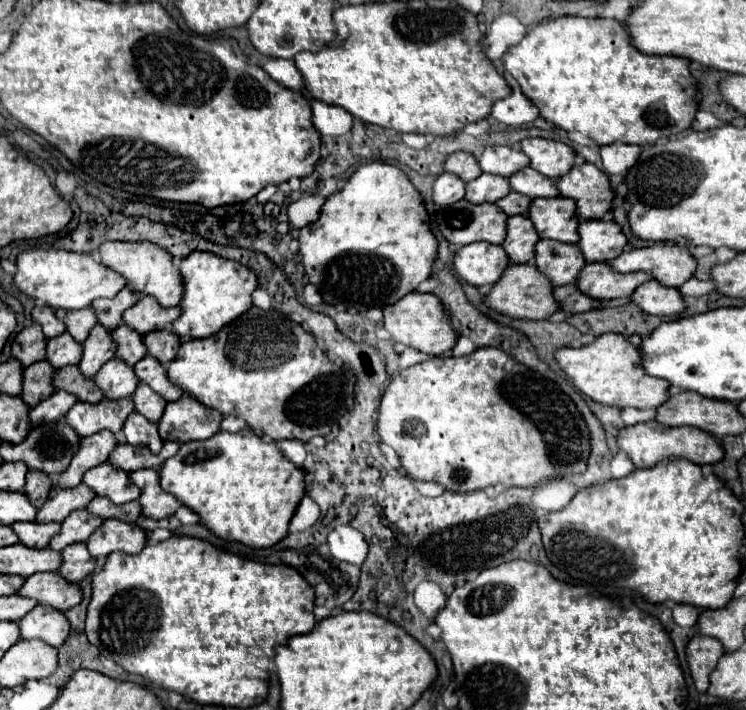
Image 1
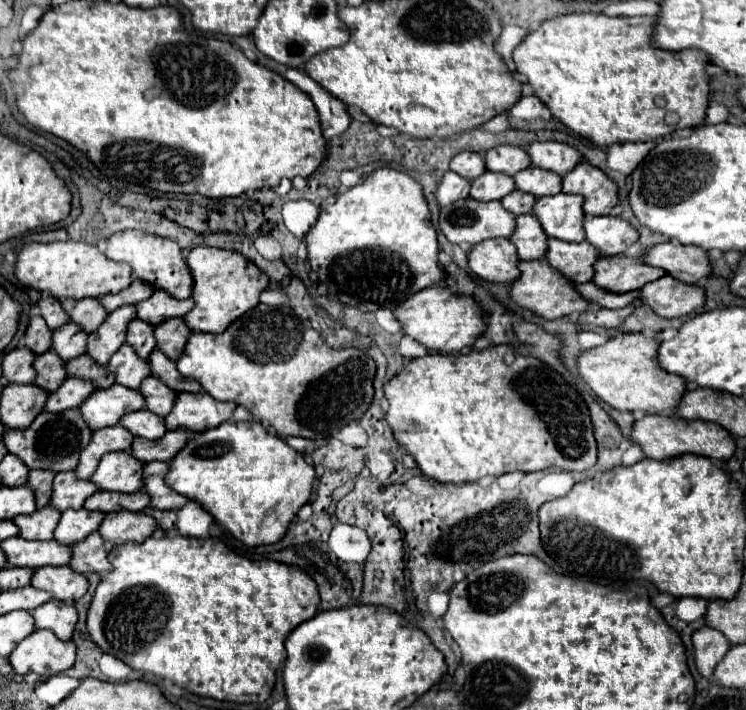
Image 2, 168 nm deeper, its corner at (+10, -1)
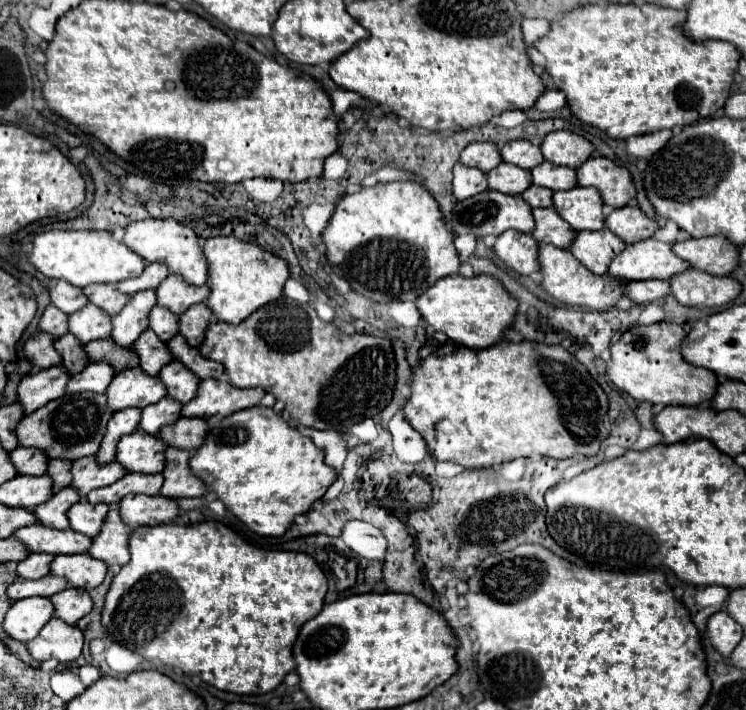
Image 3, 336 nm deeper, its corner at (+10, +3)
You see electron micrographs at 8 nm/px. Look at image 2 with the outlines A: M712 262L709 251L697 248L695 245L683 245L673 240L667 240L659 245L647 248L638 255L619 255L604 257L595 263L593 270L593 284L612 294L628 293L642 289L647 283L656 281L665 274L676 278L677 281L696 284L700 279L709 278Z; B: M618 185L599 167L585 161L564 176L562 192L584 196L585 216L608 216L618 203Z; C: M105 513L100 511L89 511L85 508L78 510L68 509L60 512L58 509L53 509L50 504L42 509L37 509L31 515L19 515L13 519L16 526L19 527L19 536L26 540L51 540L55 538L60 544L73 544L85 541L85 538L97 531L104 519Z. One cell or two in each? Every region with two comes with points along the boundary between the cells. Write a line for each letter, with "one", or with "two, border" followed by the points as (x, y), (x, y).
A: two, border (644, 251), (644, 260), (653, 266), (659, 267), (665, 273)
B: one
C: two, border (61, 512), (53, 530), (54, 537)

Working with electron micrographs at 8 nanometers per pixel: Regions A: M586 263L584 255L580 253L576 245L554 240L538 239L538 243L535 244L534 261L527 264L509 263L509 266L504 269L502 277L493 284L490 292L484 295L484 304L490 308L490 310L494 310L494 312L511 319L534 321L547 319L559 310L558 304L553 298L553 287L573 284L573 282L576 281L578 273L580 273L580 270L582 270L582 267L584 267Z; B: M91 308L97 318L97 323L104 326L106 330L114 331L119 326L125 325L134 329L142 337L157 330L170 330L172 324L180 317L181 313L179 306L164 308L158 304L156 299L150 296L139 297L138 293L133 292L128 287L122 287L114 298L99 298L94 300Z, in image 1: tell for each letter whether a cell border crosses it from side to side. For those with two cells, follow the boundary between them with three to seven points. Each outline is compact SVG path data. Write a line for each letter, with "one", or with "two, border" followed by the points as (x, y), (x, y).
A: two, border (532, 262), (543, 275), (552, 287)
B: two, border (139, 298), (123, 312), (121, 316), (123, 324)

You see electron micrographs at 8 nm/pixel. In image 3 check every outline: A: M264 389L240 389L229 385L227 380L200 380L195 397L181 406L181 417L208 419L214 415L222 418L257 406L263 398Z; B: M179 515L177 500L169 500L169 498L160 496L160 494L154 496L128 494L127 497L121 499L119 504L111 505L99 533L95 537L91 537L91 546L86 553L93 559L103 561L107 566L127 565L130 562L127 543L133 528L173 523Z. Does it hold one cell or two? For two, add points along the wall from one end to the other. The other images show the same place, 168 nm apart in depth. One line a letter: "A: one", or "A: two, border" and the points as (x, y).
A: one
B: two, border (119, 504), (119, 517), (131, 529)

